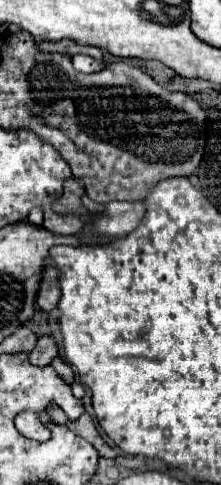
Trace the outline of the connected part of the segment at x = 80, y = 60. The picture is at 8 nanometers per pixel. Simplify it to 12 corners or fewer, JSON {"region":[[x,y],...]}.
{"region":[[75,55],[73,65],[81,73],[101,71],[103,61],[85,55]]}

